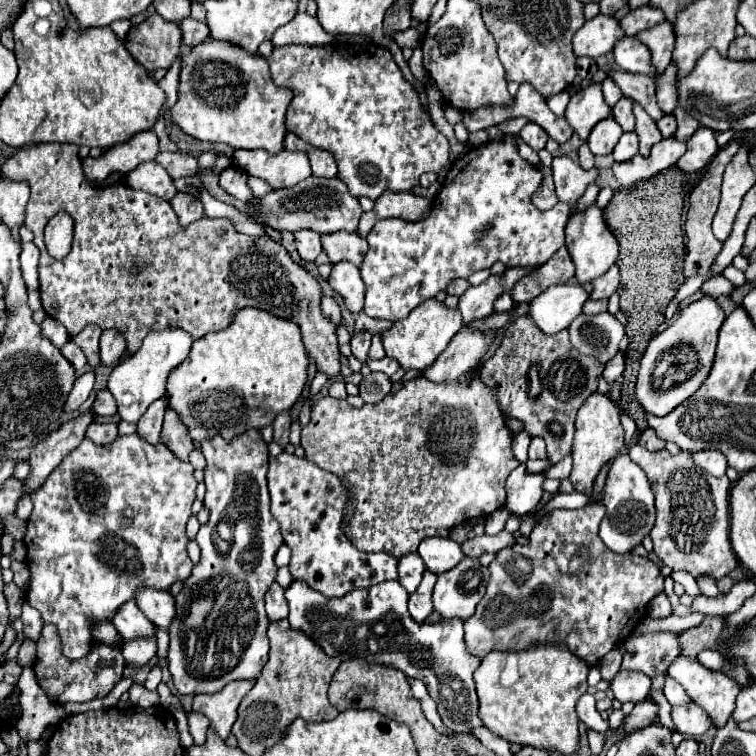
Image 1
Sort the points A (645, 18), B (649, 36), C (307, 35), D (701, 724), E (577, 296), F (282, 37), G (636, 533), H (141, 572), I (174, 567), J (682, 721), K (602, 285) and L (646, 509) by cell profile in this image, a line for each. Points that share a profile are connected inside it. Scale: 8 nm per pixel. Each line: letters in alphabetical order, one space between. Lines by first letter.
A
B
C F
D J
E
G L
H I
K

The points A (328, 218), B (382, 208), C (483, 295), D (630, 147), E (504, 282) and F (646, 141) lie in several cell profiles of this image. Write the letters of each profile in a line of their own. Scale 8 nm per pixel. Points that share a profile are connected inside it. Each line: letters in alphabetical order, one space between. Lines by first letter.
A
B
C E
D
F

